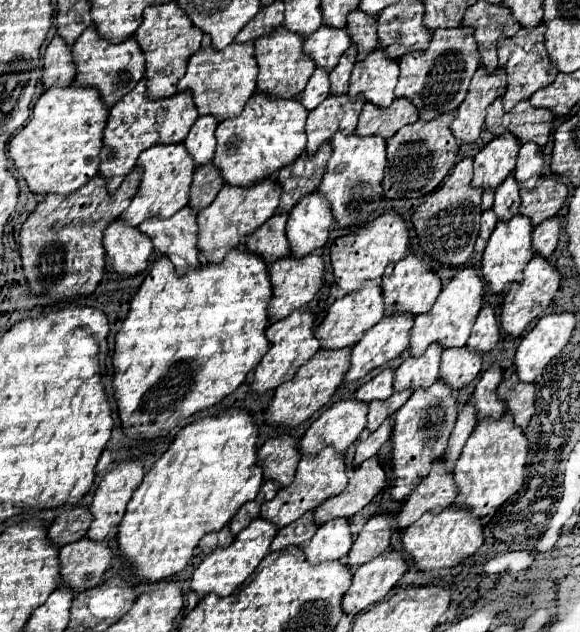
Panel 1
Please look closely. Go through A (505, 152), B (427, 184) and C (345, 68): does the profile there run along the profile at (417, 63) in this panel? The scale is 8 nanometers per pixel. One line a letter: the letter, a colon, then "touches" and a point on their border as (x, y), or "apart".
A: apart
B: touches (437, 114)
C: apart

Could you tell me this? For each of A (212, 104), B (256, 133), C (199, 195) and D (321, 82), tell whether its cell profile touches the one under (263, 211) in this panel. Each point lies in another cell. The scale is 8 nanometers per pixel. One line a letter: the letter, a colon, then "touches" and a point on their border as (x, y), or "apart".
A: apart
B: touches (248, 185)
C: touches (213, 200)
D: apart

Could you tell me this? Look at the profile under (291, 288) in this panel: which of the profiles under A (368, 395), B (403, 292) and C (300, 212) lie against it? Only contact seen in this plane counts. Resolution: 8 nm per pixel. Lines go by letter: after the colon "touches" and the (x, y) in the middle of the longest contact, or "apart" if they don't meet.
A: apart
B: apart
C: touches (304, 255)

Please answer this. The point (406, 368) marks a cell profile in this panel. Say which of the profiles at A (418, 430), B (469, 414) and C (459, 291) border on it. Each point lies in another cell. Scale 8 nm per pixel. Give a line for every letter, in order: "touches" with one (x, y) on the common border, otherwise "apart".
A: touches (425, 387)
B: apart
C: touches (425, 348)

